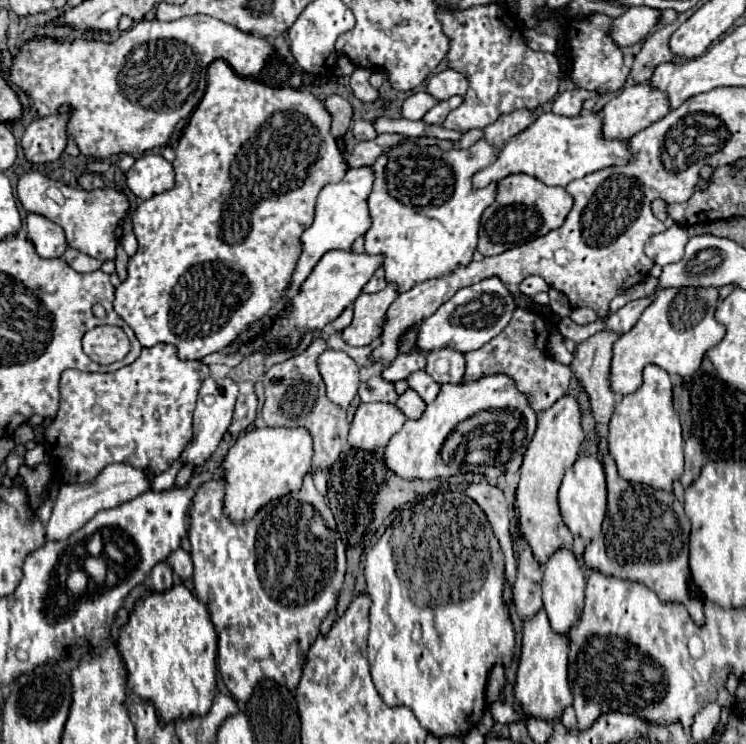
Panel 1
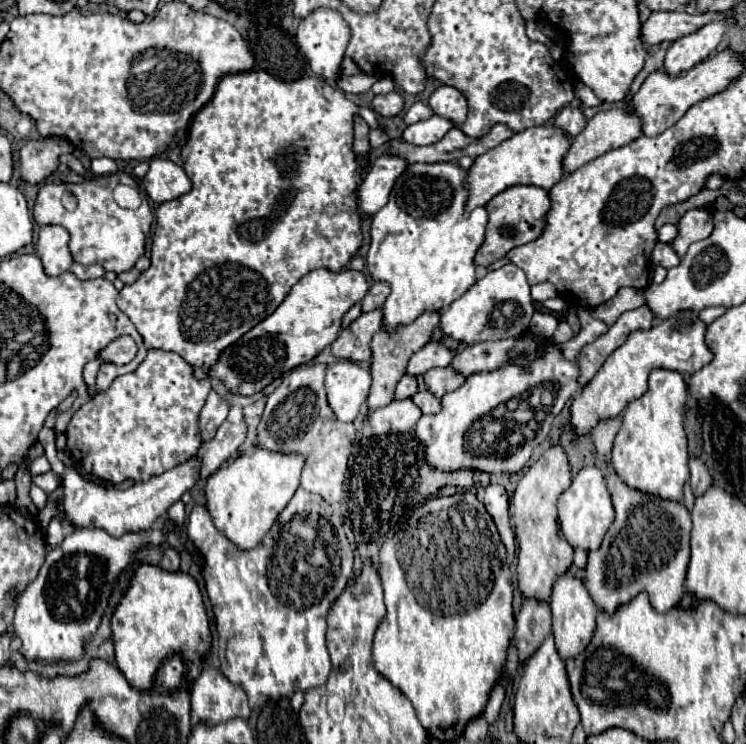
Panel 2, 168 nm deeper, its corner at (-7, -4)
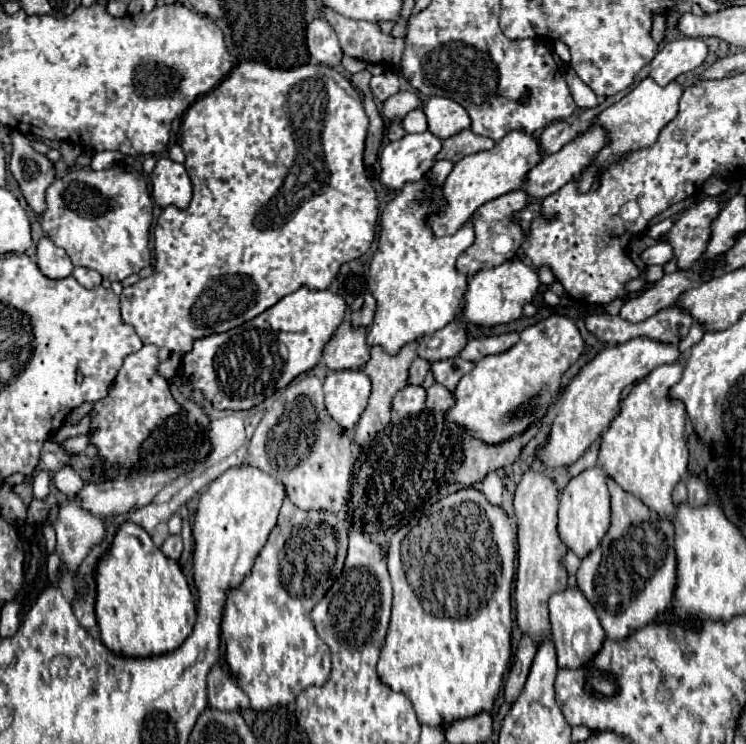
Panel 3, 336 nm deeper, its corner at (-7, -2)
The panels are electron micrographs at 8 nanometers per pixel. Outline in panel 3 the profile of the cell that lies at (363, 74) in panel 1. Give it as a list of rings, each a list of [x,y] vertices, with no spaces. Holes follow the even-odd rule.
[[[397,92],[393,96],[389,96],[383,104],[381,104],[381,114],[385,116],[385,120],[393,122],[393,120],[403,120],[405,114],[413,108],[421,106],[421,100],[417,98],[417,94],[413,92]]]

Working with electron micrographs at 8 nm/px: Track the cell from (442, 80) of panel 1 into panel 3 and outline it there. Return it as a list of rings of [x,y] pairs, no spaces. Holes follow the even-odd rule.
[[[433,96],[425,102],[423,110],[429,122],[429,130],[433,130],[433,134],[439,138],[449,138],[449,134],[457,134],[471,126],[467,110],[451,98]]]

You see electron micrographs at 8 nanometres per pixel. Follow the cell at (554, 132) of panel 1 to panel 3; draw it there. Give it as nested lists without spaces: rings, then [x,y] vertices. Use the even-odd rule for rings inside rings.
[[[513,130],[507,136],[503,136],[503,140],[499,140],[491,150],[469,154],[463,160],[459,160],[445,180],[445,198],[449,198],[449,210],[445,210],[445,214],[441,214],[437,222],[433,222],[435,236],[455,234],[481,204],[507,192],[519,190],[525,184],[529,170],[535,168],[543,158],[545,152],[533,134]]]

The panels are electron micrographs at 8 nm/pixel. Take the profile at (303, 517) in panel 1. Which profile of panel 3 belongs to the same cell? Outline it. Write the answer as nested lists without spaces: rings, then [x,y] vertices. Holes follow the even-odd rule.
[[[281,506],[279,522],[271,530],[267,544],[257,554],[253,570],[245,580],[227,590],[221,620],[221,636],[225,642],[225,660],[233,682],[249,696],[253,710],[267,710],[277,704],[289,704],[307,686],[323,686],[331,674],[331,654],[315,632],[311,622],[313,606],[327,594],[337,576],[343,572],[347,556],[347,530],[335,514],[325,510],[301,510],[297,506]]]

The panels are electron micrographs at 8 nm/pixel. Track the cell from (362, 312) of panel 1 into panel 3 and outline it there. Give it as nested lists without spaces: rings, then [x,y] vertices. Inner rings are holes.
[[[349,318],[337,328],[335,336],[327,342],[323,362],[329,370],[357,370],[363,368],[369,360],[369,344],[367,344],[367,328],[355,328]]]

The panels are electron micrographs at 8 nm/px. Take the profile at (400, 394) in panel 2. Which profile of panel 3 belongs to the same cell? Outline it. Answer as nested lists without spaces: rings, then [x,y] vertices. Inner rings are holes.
[[[415,358],[413,364],[411,364],[411,368],[409,368],[409,380],[407,380],[407,384],[411,384],[411,386],[423,384],[423,378],[425,378],[429,366],[431,366],[429,362],[425,362],[421,358]]]

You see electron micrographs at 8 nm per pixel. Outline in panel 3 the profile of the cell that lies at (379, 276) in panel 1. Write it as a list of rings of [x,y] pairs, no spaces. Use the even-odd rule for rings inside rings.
[[[367,292],[367,294],[365,294],[365,304],[363,304],[363,308],[351,314],[353,324],[355,324],[355,326],[367,326],[367,328],[369,328],[369,326],[373,324],[375,308],[377,308],[377,302],[375,302],[375,298]]]

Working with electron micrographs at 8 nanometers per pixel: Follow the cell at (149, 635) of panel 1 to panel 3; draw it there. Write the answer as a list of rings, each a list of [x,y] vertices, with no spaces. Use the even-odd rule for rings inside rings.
[[[129,522],[117,530],[113,548],[99,562],[95,614],[101,640],[113,654],[151,658],[171,652],[173,642],[185,642],[195,626],[197,606],[179,564],[165,558],[141,526]]]

